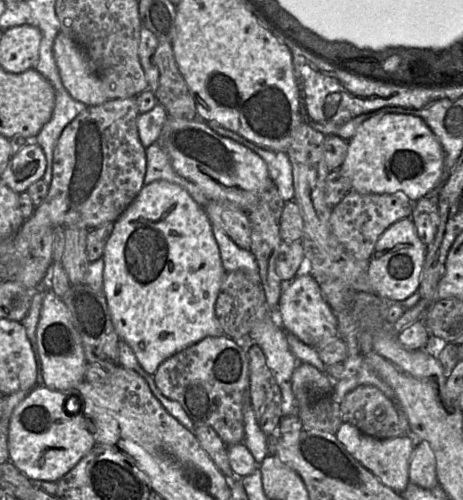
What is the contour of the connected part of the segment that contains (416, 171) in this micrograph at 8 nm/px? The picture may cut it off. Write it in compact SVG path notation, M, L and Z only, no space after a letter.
M383 113L363 121L348 140L347 153L340 170L351 183L351 190L360 194L403 194L416 202L429 196L445 182L443 171L444 153L442 147L425 122L416 116Z

